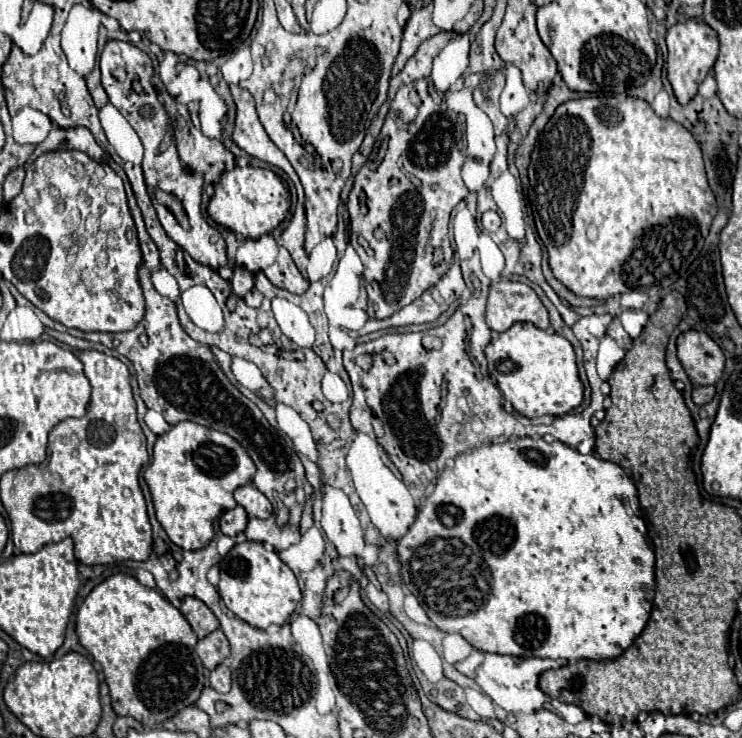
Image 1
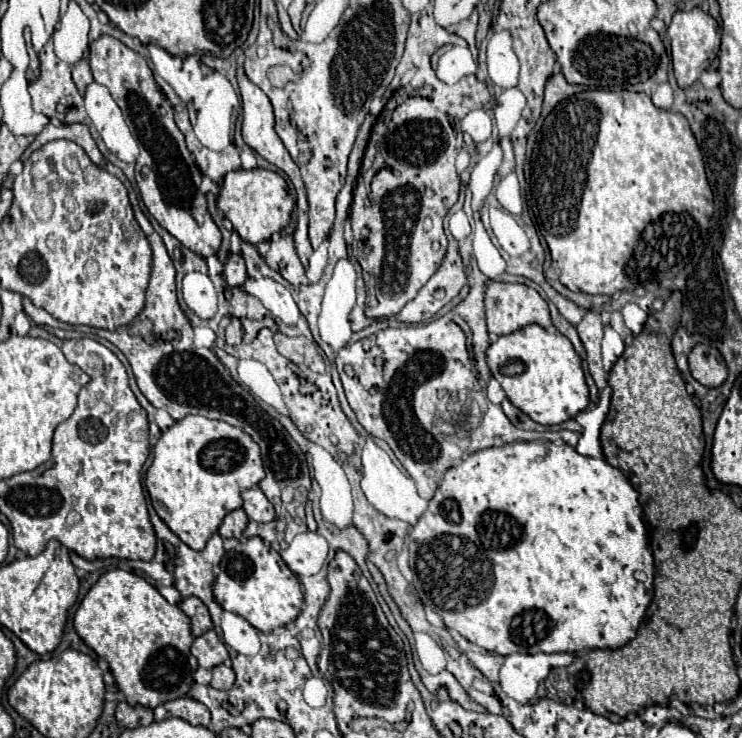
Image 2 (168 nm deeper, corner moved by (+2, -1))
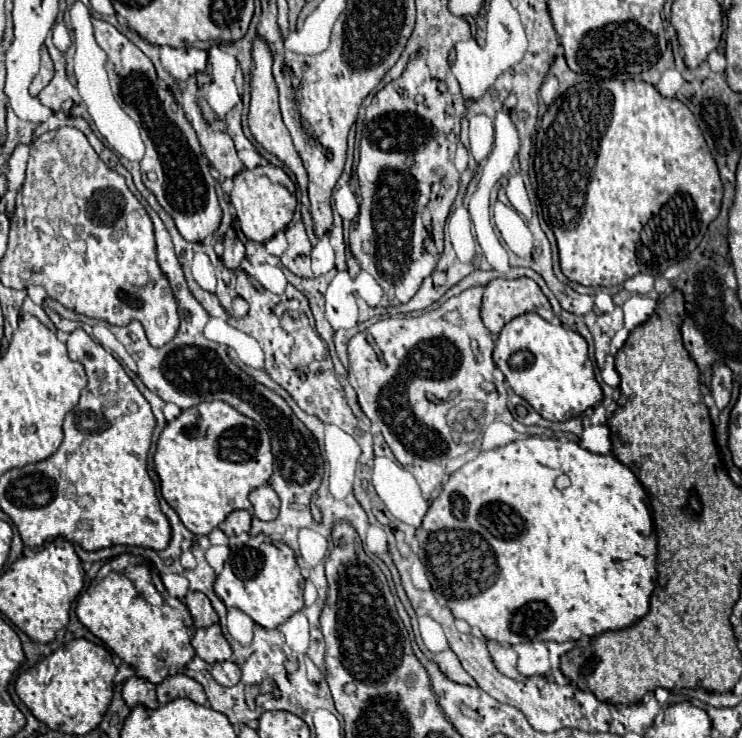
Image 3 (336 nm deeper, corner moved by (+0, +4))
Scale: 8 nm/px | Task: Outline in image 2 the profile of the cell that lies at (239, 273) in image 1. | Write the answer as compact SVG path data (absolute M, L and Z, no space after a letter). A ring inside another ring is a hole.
M230 254L228 256L228 262L224 266L224 278L226 278L230 288L242 286L246 282L248 274L246 274L246 266L244 266L244 258L240 254Z

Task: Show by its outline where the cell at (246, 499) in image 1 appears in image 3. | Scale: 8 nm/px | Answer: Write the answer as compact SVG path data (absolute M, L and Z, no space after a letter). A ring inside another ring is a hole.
M268 483L250 493L250 503L256 511L256 517L262 519L262 521L272 521L272 519L278 517L280 501L278 501L276 491Z

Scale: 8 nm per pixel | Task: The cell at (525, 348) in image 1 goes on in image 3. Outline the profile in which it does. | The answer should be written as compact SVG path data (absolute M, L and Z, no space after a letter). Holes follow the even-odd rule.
M524 313L504 325L494 349L494 361L514 393L526 399L548 421L566 421L572 417L580 417L586 409L596 407L602 401L602 389L596 381L594 365L588 359L586 339L572 329L544 321L538 313Z

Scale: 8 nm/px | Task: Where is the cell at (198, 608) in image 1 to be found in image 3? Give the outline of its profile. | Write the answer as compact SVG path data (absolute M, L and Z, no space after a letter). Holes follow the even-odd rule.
M190 591L184 597L184 603L192 613L194 627L210 627L210 625L218 623L218 613L212 609L212 605L210 605L210 601L208 601L208 597L204 593Z

